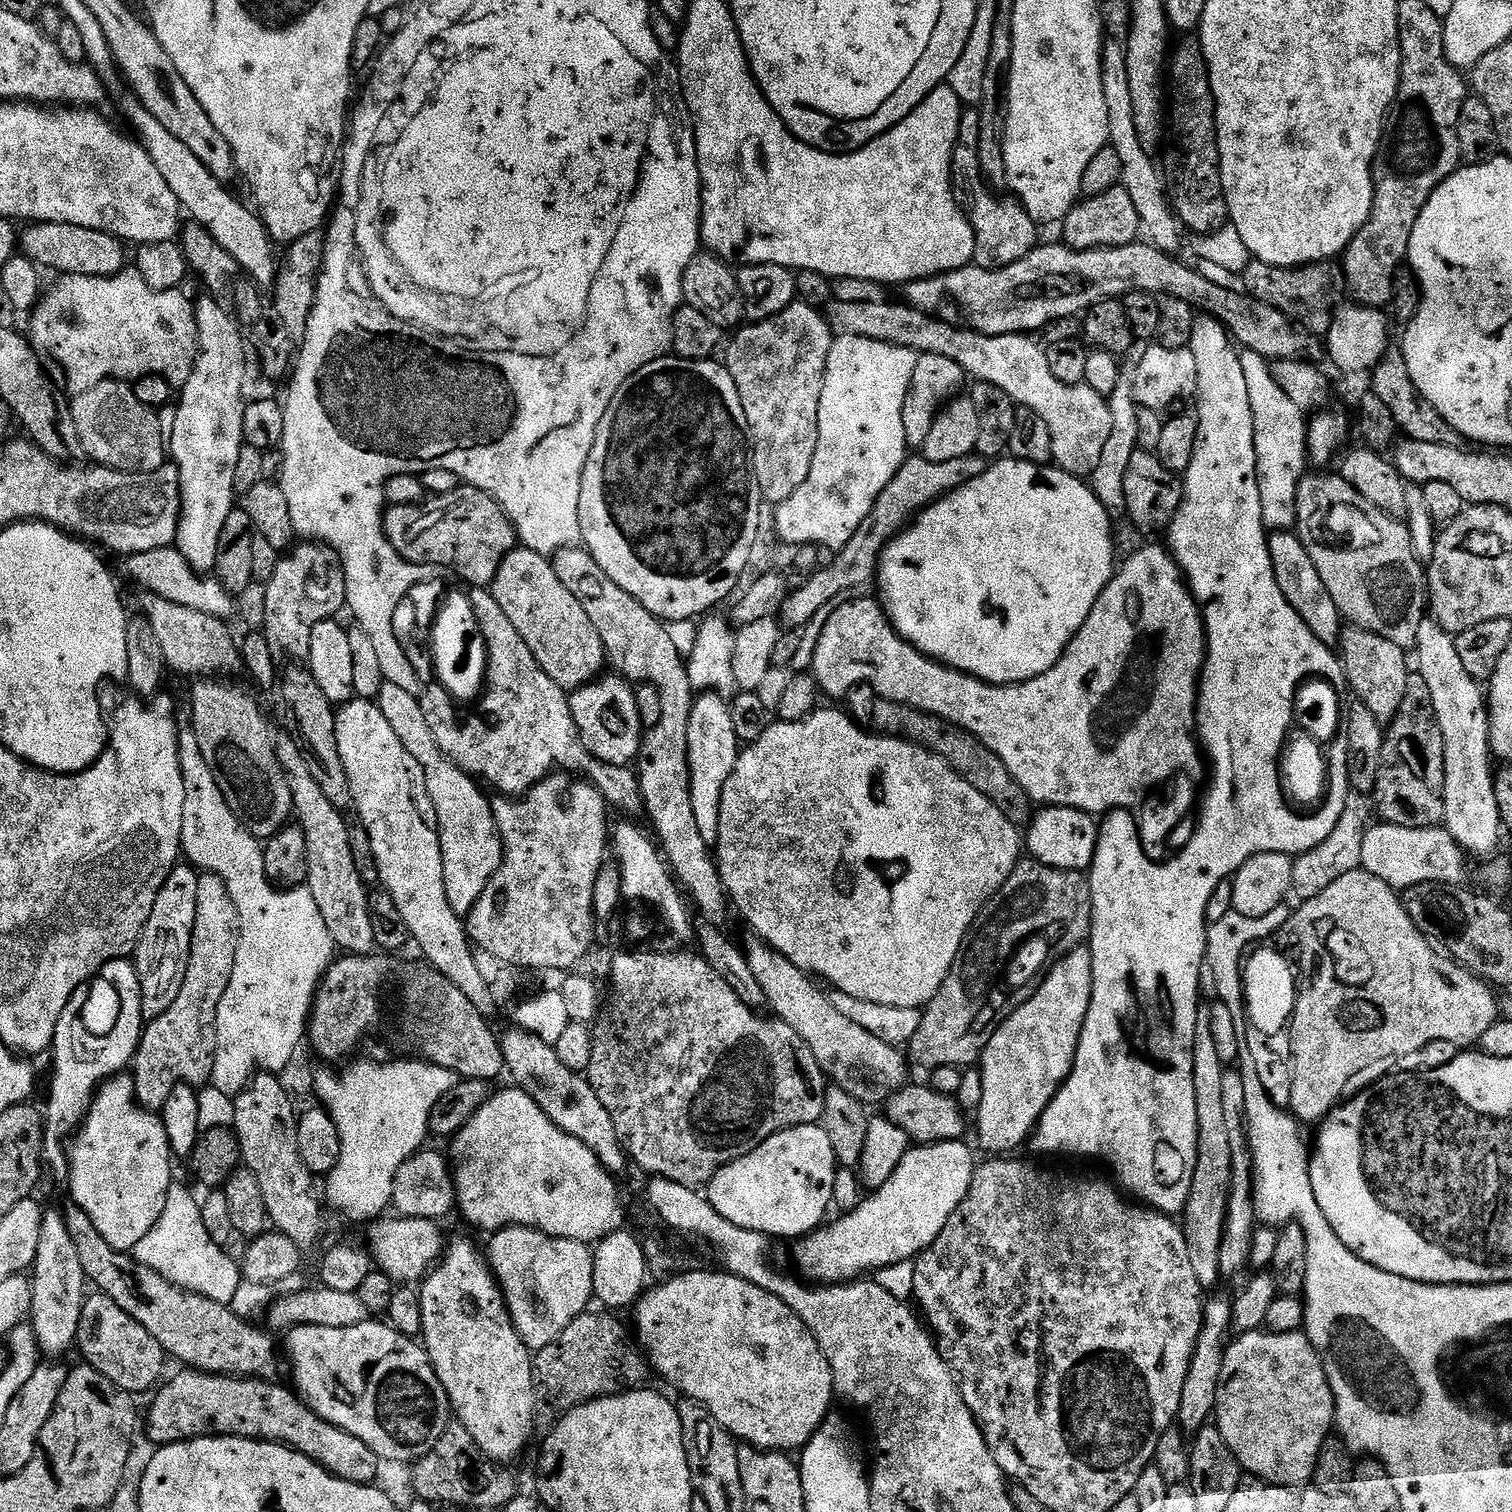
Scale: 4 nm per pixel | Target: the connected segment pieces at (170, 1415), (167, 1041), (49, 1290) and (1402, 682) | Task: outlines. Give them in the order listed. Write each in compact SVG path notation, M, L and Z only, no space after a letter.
M180 1370L173 1380L165 1379L155 1389L156 1397L148 1408L147 1436L159 1446L177 1444L183 1440L195 1440L201 1436L241 1436L247 1440L268 1440L272 1444L284 1444L313 1460L340 1480L351 1484L371 1485L382 1461L364 1442L358 1442L350 1434L322 1418L304 1405L291 1387L283 1388L277 1382L267 1382L259 1378L237 1378L235 1376L214 1376L195 1370Z
M201 875L190 962L186 966L186 978L182 978L182 990L178 990L174 1006L145 1027L132 1057L130 1075L140 1108L160 1110L178 1085L199 1086L211 1081L218 1002L222 1002L230 974L236 972L236 930L236 911L224 883L216 876Z
M59 1207L48 1208L42 1218L42 1234L38 1237L38 1252L30 1269L32 1282L32 1310L30 1323L36 1335L39 1351L48 1358L64 1358L68 1351L73 1351L78 1334L78 1322L82 1314L82 1306L86 1299L84 1284L86 1277L82 1270L82 1262L78 1262L78 1250L74 1250L74 1238L70 1238L68 1223L64 1221L63 1211Z
M1346 626L1341 629L1338 646L1342 650L1346 682L1354 692L1361 707L1366 708L1382 724L1389 723L1403 708L1408 686L1406 670L1407 655L1385 643L1385 638L1377 639L1374 634L1365 635Z

